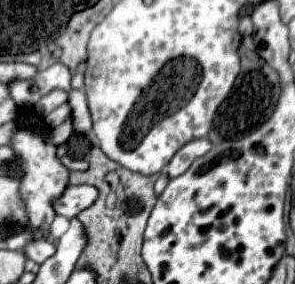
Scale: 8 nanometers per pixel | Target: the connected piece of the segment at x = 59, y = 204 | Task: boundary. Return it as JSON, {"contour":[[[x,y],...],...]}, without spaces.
{"contour":[[[68,186],[54,202],[54,212],[64,218],[74,218],[80,210],[88,208],[96,200],[96,188],[94,186]]]}

